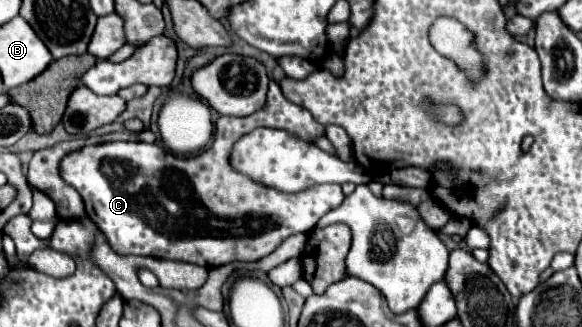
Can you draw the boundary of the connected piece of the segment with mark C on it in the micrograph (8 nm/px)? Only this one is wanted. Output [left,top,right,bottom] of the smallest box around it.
[60,81,344,269]

